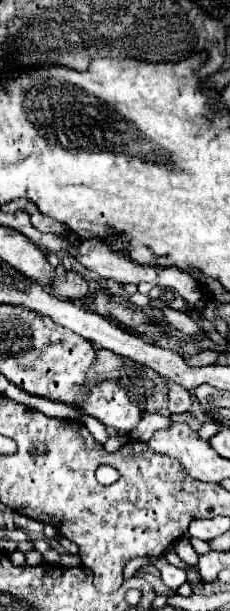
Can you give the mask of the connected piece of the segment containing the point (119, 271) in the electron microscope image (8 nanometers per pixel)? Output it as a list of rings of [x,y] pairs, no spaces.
[[[83,240],[79,248],[79,262],[99,274],[101,278],[111,278],[119,284],[131,282],[131,284],[157,284],[157,270],[153,266],[141,266],[133,260],[115,254],[109,250],[109,246],[101,240]]]

